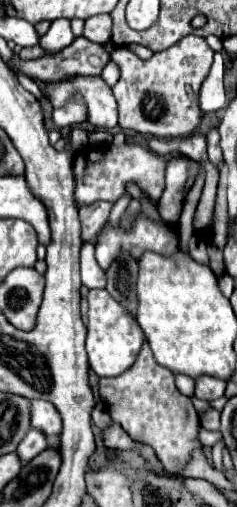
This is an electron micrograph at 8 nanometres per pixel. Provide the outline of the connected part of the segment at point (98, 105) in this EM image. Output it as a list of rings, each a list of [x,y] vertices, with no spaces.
[[[74,75],[74,77],[68,77],[68,79],[62,79],[62,81],[40,81],[40,79],[34,79],[36,85],[50,97],[50,103],[54,105],[54,109],[58,107],[64,107],[68,101],[72,101],[72,97],[82,97],[84,103],[86,103],[86,111],[88,111],[88,123],[96,129],[112,129],[118,125],[118,103],[116,103],[116,97],[114,97],[114,91],[112,87],[102,79],[102,77],[84,77],[84,75]]]

